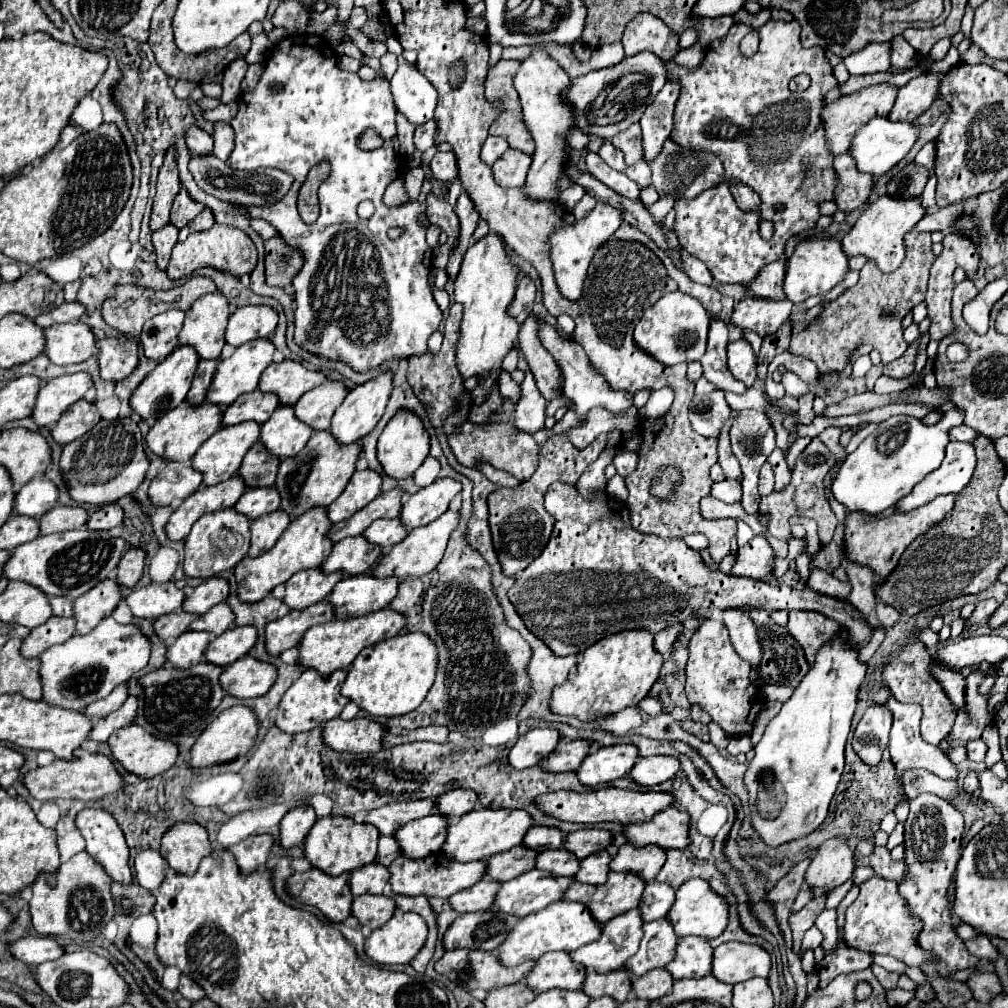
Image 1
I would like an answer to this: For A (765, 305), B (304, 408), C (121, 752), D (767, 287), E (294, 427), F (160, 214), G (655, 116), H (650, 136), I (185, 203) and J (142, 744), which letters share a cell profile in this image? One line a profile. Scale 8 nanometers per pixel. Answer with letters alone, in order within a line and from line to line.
A
B
C J
D
E
F
G H
I

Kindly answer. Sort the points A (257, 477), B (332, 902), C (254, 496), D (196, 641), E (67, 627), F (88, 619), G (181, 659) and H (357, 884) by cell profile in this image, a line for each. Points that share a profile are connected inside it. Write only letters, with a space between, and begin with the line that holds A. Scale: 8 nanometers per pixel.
A
B
C
D G
E
F
H

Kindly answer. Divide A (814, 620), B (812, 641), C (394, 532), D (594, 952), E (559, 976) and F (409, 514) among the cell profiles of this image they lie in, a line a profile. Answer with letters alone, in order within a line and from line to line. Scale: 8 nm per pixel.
A B
C
D
E
F

